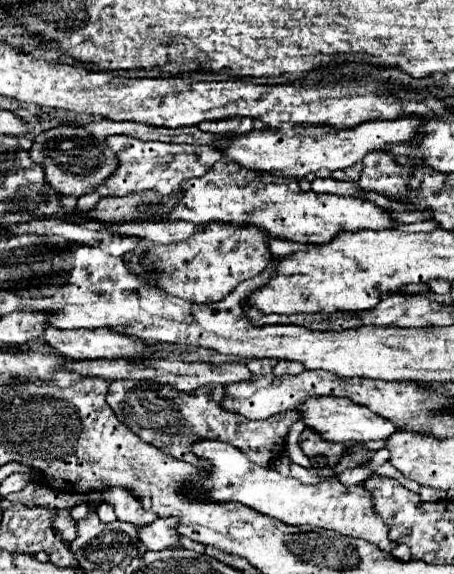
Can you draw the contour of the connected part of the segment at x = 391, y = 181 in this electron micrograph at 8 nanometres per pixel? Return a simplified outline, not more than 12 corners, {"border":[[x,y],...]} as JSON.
{"border":[[369,153],[361,189],[389,199],[407,193],[415,167]]}

